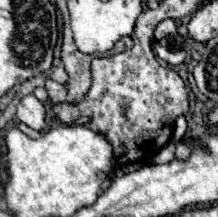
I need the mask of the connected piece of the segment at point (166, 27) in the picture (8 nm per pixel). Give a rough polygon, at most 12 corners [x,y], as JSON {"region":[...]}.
{"region":[[171,18],[159,22],[155,40],[177,34],[177,24]]}

